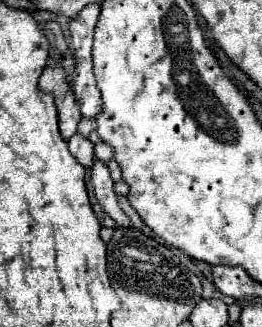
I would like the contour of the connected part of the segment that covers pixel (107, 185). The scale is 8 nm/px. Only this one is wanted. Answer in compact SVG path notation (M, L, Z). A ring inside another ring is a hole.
M96 160L92 166L92 186L94 186L94 194L98 198L98 204L116 222L116 226L118 228L132 226L130 218L122 212L122 208L118 204L118 196L114 192L114 182L110 178L110 172L108 172L106 164L100 160Z

